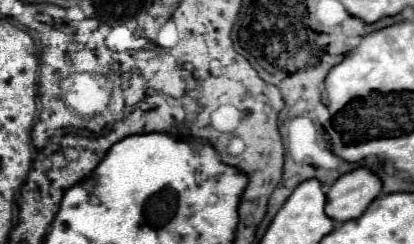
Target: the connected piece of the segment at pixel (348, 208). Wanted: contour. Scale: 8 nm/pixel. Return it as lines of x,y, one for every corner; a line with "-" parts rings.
356,168
340,176
326,202
326,214
336,222
346,222
360,216
368,204
382,194
382,180
370,168

